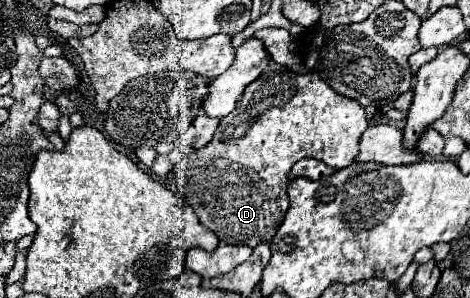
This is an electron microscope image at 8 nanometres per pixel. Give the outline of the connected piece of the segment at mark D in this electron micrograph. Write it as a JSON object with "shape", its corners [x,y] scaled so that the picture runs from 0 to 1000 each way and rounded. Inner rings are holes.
{"shape":[[[574,211],[570,232],[523,292],[506,359],[468,406],[455,466],[370,554],[357,587],[362,628],[374,648],[391,641],[426,748],[451,768],[468,809],[545,829],[549,815],[570,815],[600,755],[613,708],[609,634],[621,554],[647,527],[672,527],[711,567],[740,560],[762,527],[762,473],[779,426],[774,359],[719,319],[672,245],[626,245],[591,211]]]}

